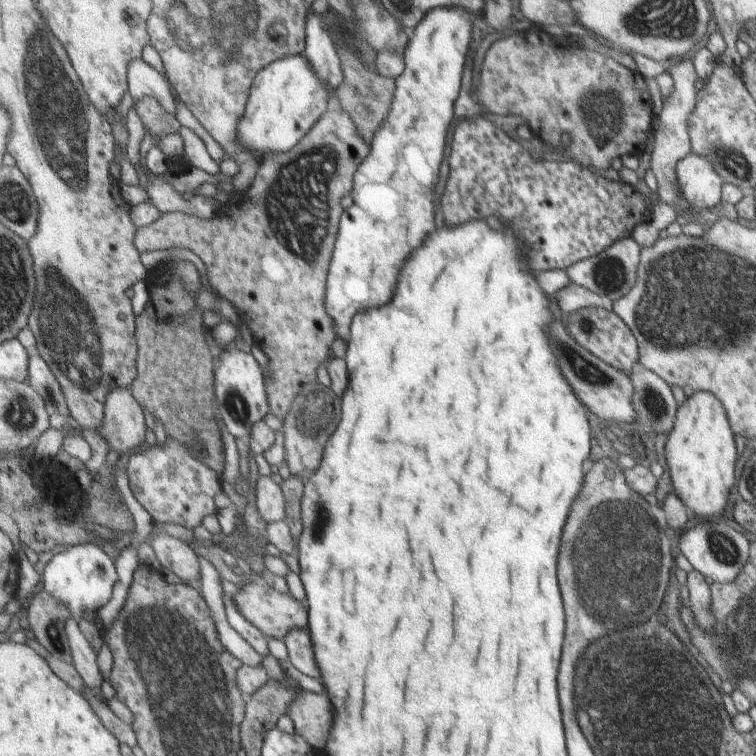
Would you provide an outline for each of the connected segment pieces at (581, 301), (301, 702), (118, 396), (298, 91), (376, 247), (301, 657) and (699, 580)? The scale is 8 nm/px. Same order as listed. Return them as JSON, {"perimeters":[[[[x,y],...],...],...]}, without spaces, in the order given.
{"perimeters":[[[[569,283],[554,294],[554,300],[563,314],[578,311],[585,307],[612,310],[612,300],[586,288]]],[[[297,685],[296,698],[288,702],[285,713],[293,724],[293,732],[314,751],[321,753],[331,724],[331,706],[327,704],[327,698]]],[[[118,387],[107,397],[106,421],[97,432],[109,443],[109,450],[132,454],[147,445],[145,412],[129,387]]],[[[285,54],[267,65],[250,90],[242,120],[236,132],[236,144],[253,155],[281,155],[293,149],[329,108],[329,96],[324,83],[301,55]]],[[[457,5],[427,12],[413,32],[410,32],[408,46],[401,56],[404,64],[402,73],[393,79],[392,103],[386,120],[371,139],[367,158],[357,170],[354,189],[346,204],[347,214],[343,214],[343,230],[339,230],[339,242],[335,242],[335,258],[330,258],[331,278],[326,278],[325,282],[326,313],[332,320],[336,338],[345,345],[350,338],[350,326],[355,314],[367,308],[385,306],[393,298],[397,274],[403,268],[405,260],[423,244],[427,234],[435,230],[431,194],[439,174],[443,140],[447,124],[451,120],[453,100],[459,94],[461,72],[465,52],[471,42],[471,32],[471,13]]],[[[293,627],[282,636],[281,640],[284,642],[290,664],[311,678],[319,676],[307,630]]],[[[692,569],[686,572],[686,586],[688,588],[687,605],[690,606],[696,623],[706,632],[712,633],[714,617],[710,614],[709,608],[709,587],[703,575]]]]}

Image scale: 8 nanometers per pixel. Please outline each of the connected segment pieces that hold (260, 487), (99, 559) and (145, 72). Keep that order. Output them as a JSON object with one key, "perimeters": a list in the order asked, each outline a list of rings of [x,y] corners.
{"perimeters":[[[[272,475],[259,476],[254,488],[254,507],[263,522],[279,521],[283,515],[283,496],[278,482],[273,482]]],[[[97,542],[93,544],[83,544],[74,547],[68,547],[66,551],[57,553],[54,556],[44,558],[41,564],[43,572],[43,590],[47,591],[52,597],[55,597],[59,602],[62,602],[69,610],[72,616],[83,620],[83,616],[87,612],[93,612],[96,617],[96,612],[99,608],[103,608],[105,604],[111,602],[113,598],[113,588],[119,582],[119,566],[115,566],[115,558],[111,558],[111,554],[107,554],[103,548],[102,543]]],[[[143,58],[133,59],[129,63],[128,83],[134,104],[138,104],[138,100],[143,97],[150,96],[160,101],[166,111],[177,112],[177,96],[170,80],[147,64]]]]}

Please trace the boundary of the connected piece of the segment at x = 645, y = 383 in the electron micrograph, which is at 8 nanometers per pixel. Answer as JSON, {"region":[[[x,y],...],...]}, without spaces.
{"region":[[[637,368],[627,376],[631,386],[634,387],[630,396],[634,406],[631,434],[633,434],[633,441],[640,446],[639,450],[641,450],[642,443],[634,438],[634,432],[637,432],[639,436],[671,432],[677,404],[669,390],[669,385],[649,369]]]}

